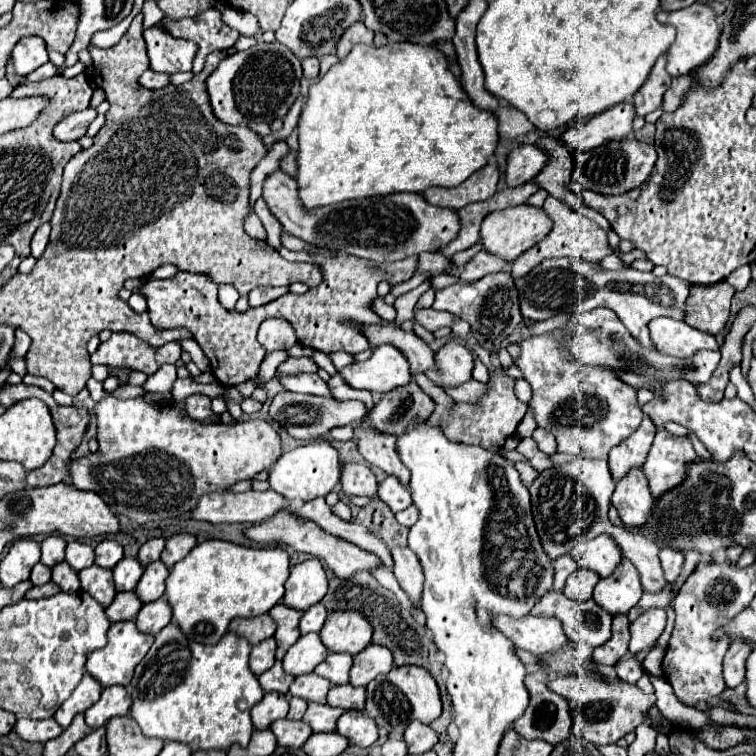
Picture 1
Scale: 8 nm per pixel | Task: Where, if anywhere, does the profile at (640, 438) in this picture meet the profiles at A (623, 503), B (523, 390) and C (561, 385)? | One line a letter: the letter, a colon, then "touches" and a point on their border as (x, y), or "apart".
A: touches (628, 472)
B: apart
C: touches (626, 437)

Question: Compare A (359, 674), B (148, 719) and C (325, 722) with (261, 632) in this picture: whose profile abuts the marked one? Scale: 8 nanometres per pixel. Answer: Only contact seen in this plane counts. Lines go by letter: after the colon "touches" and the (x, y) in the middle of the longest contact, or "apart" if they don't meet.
A: apart
B: touches (241, 637)
C: apart

